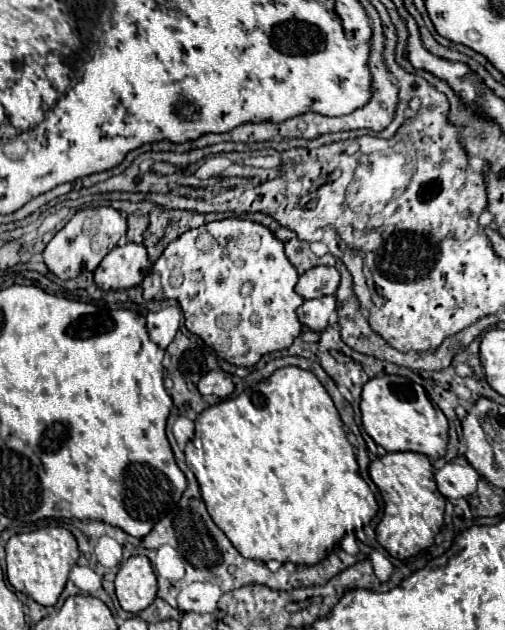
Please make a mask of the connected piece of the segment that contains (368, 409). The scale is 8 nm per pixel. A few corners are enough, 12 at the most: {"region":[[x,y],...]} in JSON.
{"region":[[404,376],[364,384],[364,430],[386,452],[446,454],[448,420]]}

